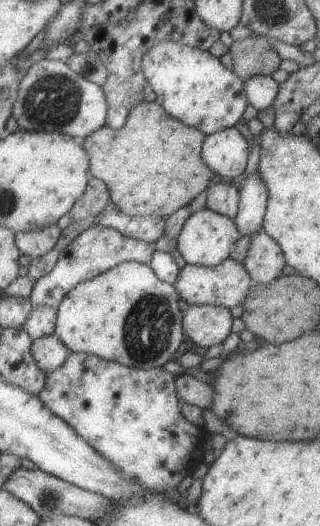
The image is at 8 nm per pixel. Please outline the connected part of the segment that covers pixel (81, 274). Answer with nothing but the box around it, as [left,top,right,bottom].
[30,226,156,308]

